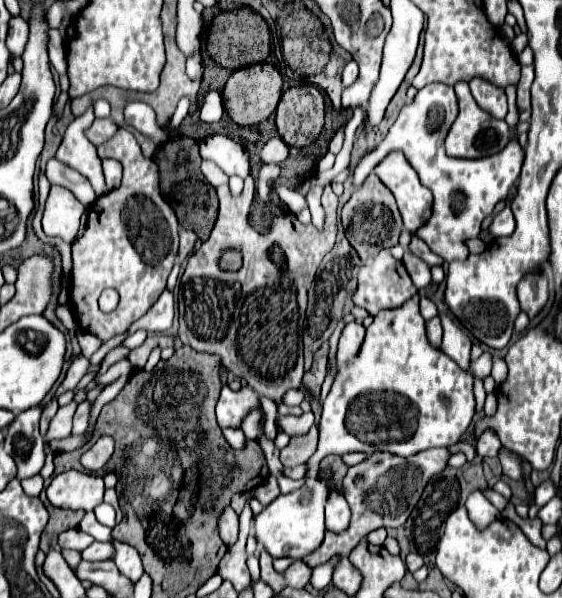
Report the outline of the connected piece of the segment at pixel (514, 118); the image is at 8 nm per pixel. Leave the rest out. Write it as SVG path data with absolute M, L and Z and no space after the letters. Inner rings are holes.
M516 87L506 89L506 95L508 95L508 113L505 121L514 128L519 122L519 113L516 111Z

